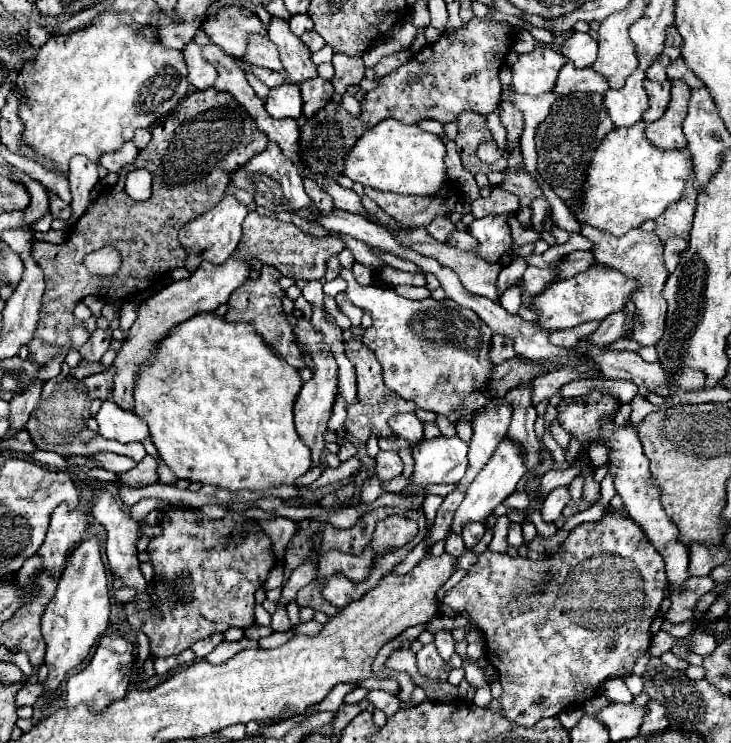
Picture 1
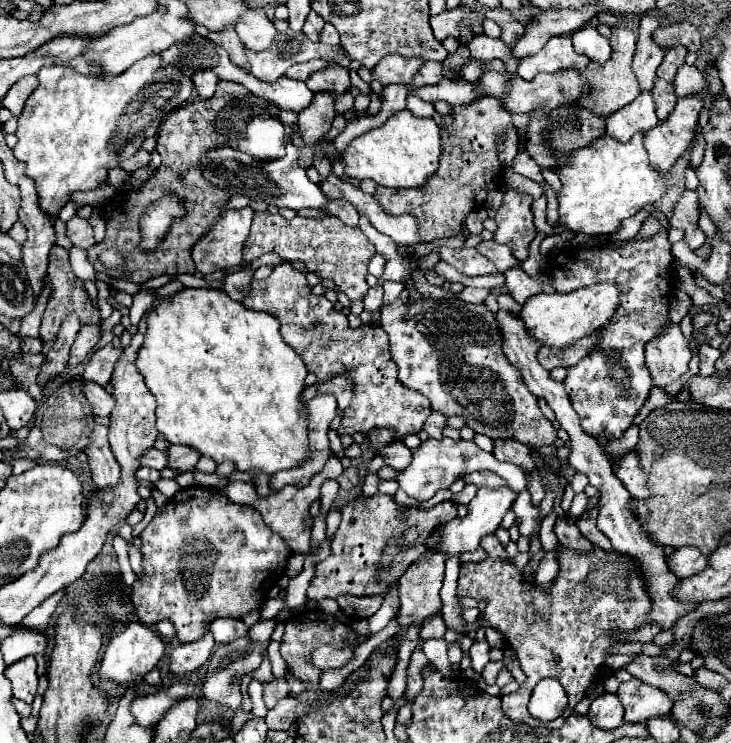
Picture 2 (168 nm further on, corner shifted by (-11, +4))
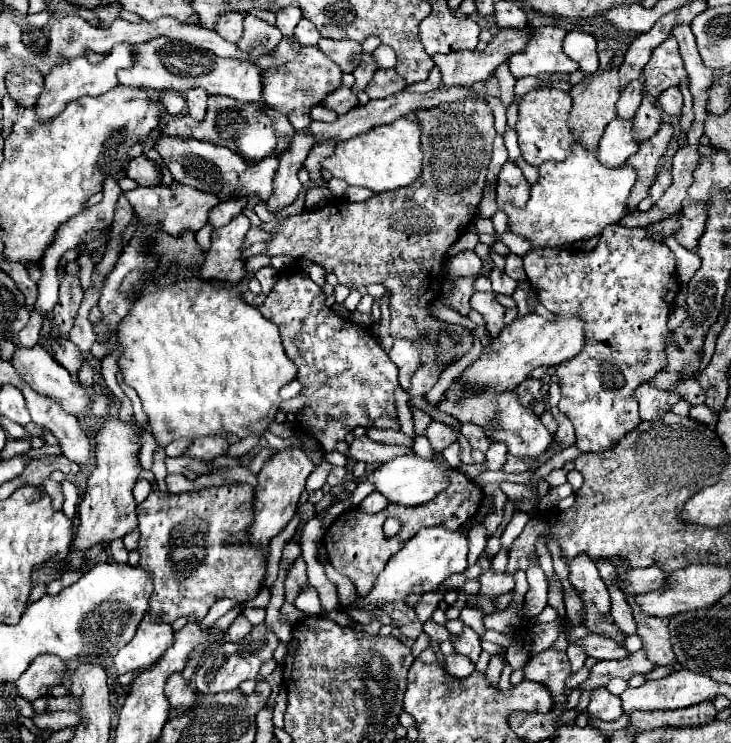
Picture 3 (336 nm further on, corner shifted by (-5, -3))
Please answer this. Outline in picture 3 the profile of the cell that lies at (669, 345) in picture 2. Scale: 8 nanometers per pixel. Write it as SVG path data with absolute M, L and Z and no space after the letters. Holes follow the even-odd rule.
M643 383L641 387L637 387L633 397L639 403L641 421L657 421L657 419L661 419L679 401L679 397L671 389L661 391L661 389L655 389L651 383Z

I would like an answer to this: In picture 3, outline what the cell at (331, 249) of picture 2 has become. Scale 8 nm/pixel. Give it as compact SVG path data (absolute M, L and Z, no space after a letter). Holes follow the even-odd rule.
M467 97L465 101L453 101L449 105L439 105L433 109L419 109L415 111L417 123L421 127L421 149L423 149L423 167L421 177L413 181L413 185L403 189L393 189L393 193L377 193L367 201L347 201L347 199L333 199L329 205L323 205L321 209L305 209L299 215L289 217L281 223L279 233L267 241L269 249L265 255L279 255L289 253L291 257L303 257L309 261L315 261L327 269L327 273L337 275L341 285L353 283L355 287L371 285L371 283L383 283L389 291L389 309L391 309L391 337L393 339L405 339L405 337L417 337L425 335L429 339L429 345L425 345L425 365L421 365L419 373L413 373L411 389L407 391L411 397L421 397L427 391L433 389L437 383L441 371L451 365L453 361L461 359L469 353L473 347L473 333L467 327L451 325L445 321L439 321L431 311L431 303L437 301L441 295L443 285L443 263L449 247L465 233L465 225L469 225L477 215L477 205L483 197L485 189L485 173L487 165L493 155L493 139L497 135L493 127L493 111L485 101L473 101L473 97ZM441 329L447 329L447 335L457 345L449 351L437 349L437 341L441 335Z

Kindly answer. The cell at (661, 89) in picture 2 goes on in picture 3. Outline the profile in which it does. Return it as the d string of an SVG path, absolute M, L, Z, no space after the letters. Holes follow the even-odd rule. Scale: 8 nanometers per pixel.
M643 95L643 101L633 117L633 135L637 137L637 143L643 143L645 139L653 137L659 131L661 125L661 117L659 117L659 109L657 105L651 101L649 95Z

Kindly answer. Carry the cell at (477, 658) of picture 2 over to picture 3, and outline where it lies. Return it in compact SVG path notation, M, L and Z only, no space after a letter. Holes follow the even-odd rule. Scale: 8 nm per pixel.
M465 627L463 633L457 635L457 641L453 643L453 647L457 653L467 655L475 663L479 659L479 653L481 653L481 639L471 627Z

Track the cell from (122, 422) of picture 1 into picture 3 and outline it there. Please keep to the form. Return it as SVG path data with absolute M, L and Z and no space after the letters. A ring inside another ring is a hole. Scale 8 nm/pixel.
M35 345L33 349L25 349L25 347L15 347L15 353L11 357L11 365L17 367L17 373L23 377L23 381L27 381L33 391L53 397L67 413L73 413L77 417L81 417L89 407L91 407L91 397L89 391L81 385L81 383L73 383L71 375L65 367L61 367L55 357L43 347L43 345Z

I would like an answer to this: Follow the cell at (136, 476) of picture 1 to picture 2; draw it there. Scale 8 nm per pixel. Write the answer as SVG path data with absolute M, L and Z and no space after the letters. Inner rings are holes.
M171 444L167 448L167 454L169 454L169 464L167 468L171 470L177 470L177 472L191 472L199 460L199 452L189 448L189 446L175 446Z

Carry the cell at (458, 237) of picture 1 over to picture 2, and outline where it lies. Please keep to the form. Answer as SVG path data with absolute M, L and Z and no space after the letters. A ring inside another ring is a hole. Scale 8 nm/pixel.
M489 240L489 242L481 242L479 246L475 246L483 256L487 256L487 258L491 258L491 262L495 262L495 266L499 268L499 272L503 272L503 270L507 270L507 268L513 268L513 266L517 266L519 262L513 258L513 254L511 254L511 250L505 246L505 244L499 244L499 242L493 242L493 240Z

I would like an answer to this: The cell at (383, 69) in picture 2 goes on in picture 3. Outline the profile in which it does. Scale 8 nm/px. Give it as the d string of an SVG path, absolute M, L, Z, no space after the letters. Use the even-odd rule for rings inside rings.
M377 69L373 79L369 81L369 85L365 87L365 93L371 99L383 99L383 97L403 91L405 87L407 87L407 83L395 73L395 69Z

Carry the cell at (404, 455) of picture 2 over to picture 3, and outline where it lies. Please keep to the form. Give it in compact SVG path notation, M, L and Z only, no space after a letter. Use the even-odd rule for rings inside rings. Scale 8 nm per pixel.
M363 435L363 437L353 439L353 443L349 445L349 451L347 451L347 457L355 459L355 461L379 465L385 461L391 461L397 455L405 455L405 453L413 453L413 449L397 447L397 445L381 445L381 443L371 441L367 435Z

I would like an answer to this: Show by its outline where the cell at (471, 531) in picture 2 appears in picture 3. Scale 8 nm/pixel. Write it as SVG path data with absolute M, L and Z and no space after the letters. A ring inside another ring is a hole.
M441 527L421 529L413 539L409 539L399 553L395 553L387 567L379 573L373 589L367 595L359 595L353 581L337 572L331 565L323 565L327 577L337 585L338 602L341 609L375 609L391 601L403 601L409 595L431 593L437 591L443 581L447 581L455 573L463 573L467 569L467 535L465 533L441 533Z

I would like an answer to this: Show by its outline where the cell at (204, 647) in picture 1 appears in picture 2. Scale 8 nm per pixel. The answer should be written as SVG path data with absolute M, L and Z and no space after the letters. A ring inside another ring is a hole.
M217 618L211 622L211 634L217 644L227 644L233 642L241 636L247 634L247 628L241 620L235 618Z

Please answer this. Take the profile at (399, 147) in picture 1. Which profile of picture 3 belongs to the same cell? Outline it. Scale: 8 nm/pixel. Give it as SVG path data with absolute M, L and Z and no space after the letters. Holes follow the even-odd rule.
M397 119L391 125L379 125L369 133L353 137L349 141L341 141L335 145L331 157L325 157L323 169L327 169L333 177L347 181L349 185L367 187L373 193L391 191L399 187L407 187L421 175L421 129L415 121Z

